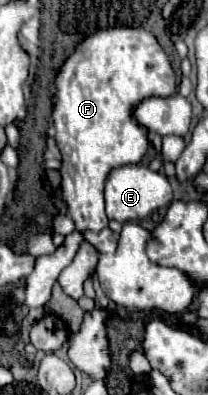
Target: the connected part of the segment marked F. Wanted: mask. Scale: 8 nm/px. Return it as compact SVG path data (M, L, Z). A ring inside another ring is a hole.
M112 27L88 35L76 51L66 59L56 77L56 103L52 123L56 129L56 143L62 151L62 199L78 231L102 231L108 227L104 213L104 181L114 167L140 163L148 149L148 135L132 117L132 107L148 97L170 97L176 93L176 77L168 55L156 37L144 29Z

